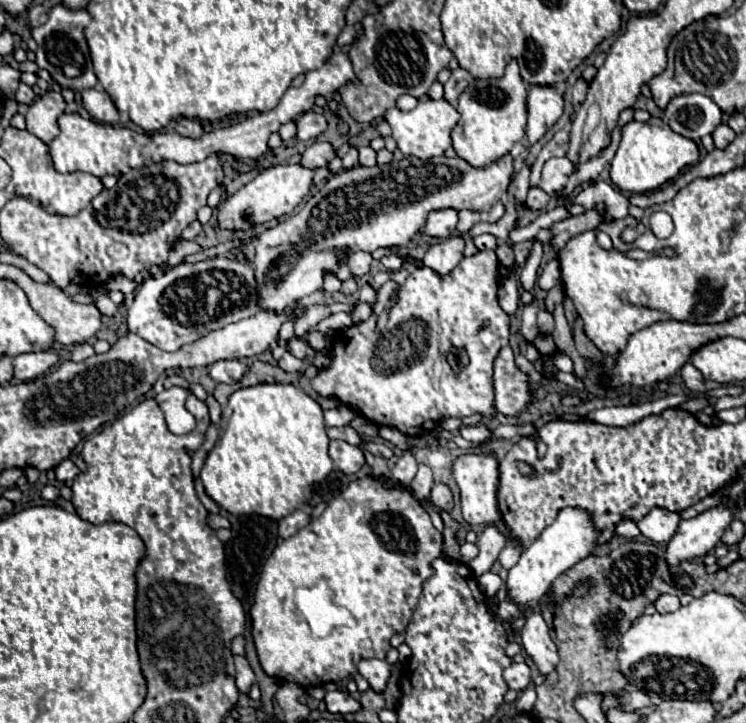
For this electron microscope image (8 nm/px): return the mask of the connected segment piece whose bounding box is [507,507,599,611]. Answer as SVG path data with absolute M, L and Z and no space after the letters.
M565 507L557 513L555 521L541 531L541 535L527 547L523 549L517 565L509 569L507 577L507 589L509 595L515 599L521 611L535 607L549 591L553 579L579 563L581 559L589 557L597 549L597 539L599 531L593 525L593 517L589 511L579 509L579 507Z

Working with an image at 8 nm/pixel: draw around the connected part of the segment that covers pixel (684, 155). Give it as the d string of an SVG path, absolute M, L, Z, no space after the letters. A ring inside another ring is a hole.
M659 117L649 121L629 121L623 127L623 139L611 161L611 181L627 193L647 193L659 189L673 179L683 167L699 161L699 147L695 141L669 131L669 125Z

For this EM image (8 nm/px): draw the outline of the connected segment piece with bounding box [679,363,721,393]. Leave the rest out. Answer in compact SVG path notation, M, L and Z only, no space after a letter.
M685 363L683 367L681 367L681 377L683 377L683 381L685 381L685 385L691 389L691 391L699 391L699 393L707 393L707 391L711 391L711 389L717 389L717 387L721 387L719 383L715 383L715 381L709 381L709 379L705 379L691 363Z

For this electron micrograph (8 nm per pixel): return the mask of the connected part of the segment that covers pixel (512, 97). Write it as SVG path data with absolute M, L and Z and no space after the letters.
M511 59L507 63L503 77L497 77L497 79L471 79L467 89L459 95L457 111L459 111L461 119L457 121L457 125L455 125L453 133L451 133L451 139L453 139L455 151L457 151L457 155L461 159L471 163L473 167L487 167L495 159L507 155L511 151L511 147L517 141L523 139L525 125L527 125L527 83L523 81L523 77L519 73L517 61Z

